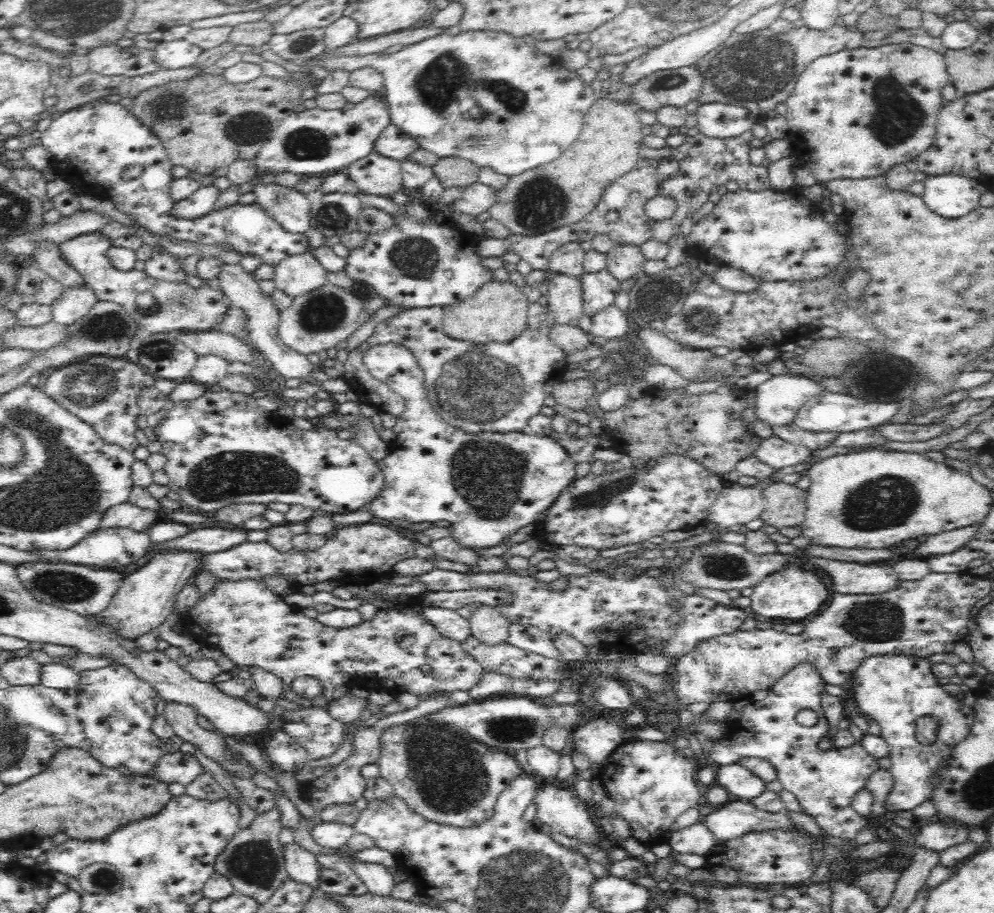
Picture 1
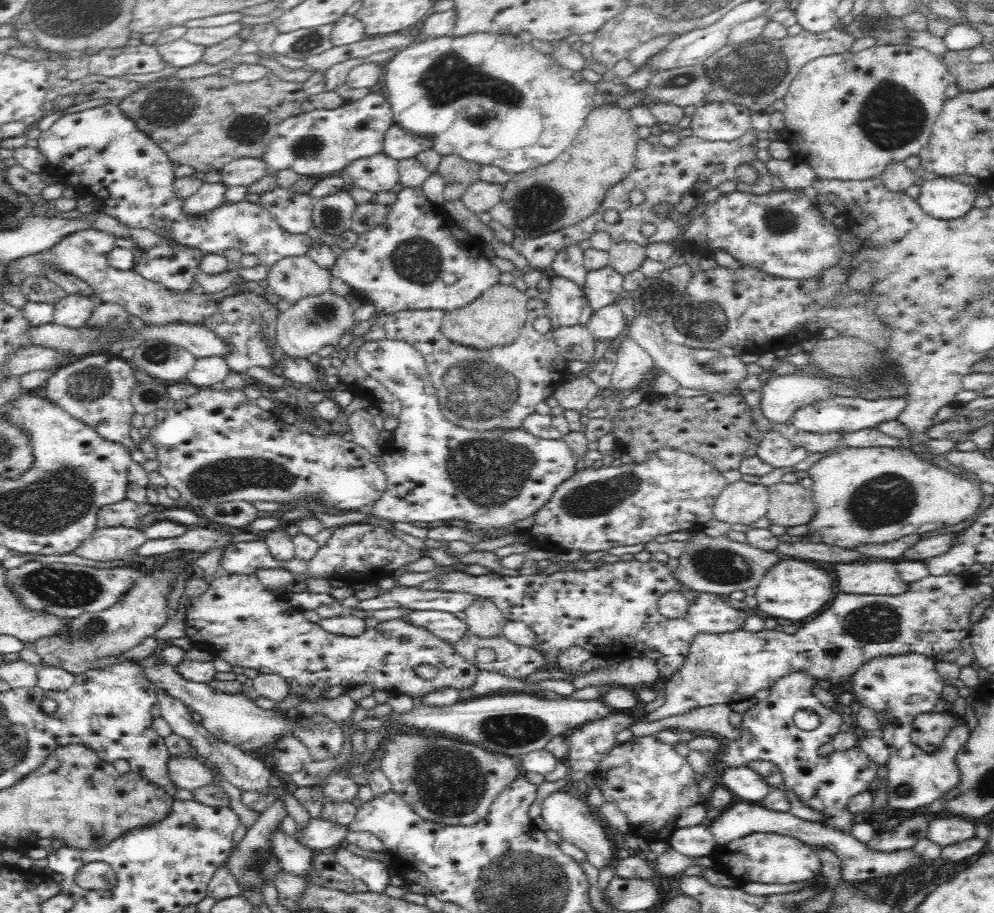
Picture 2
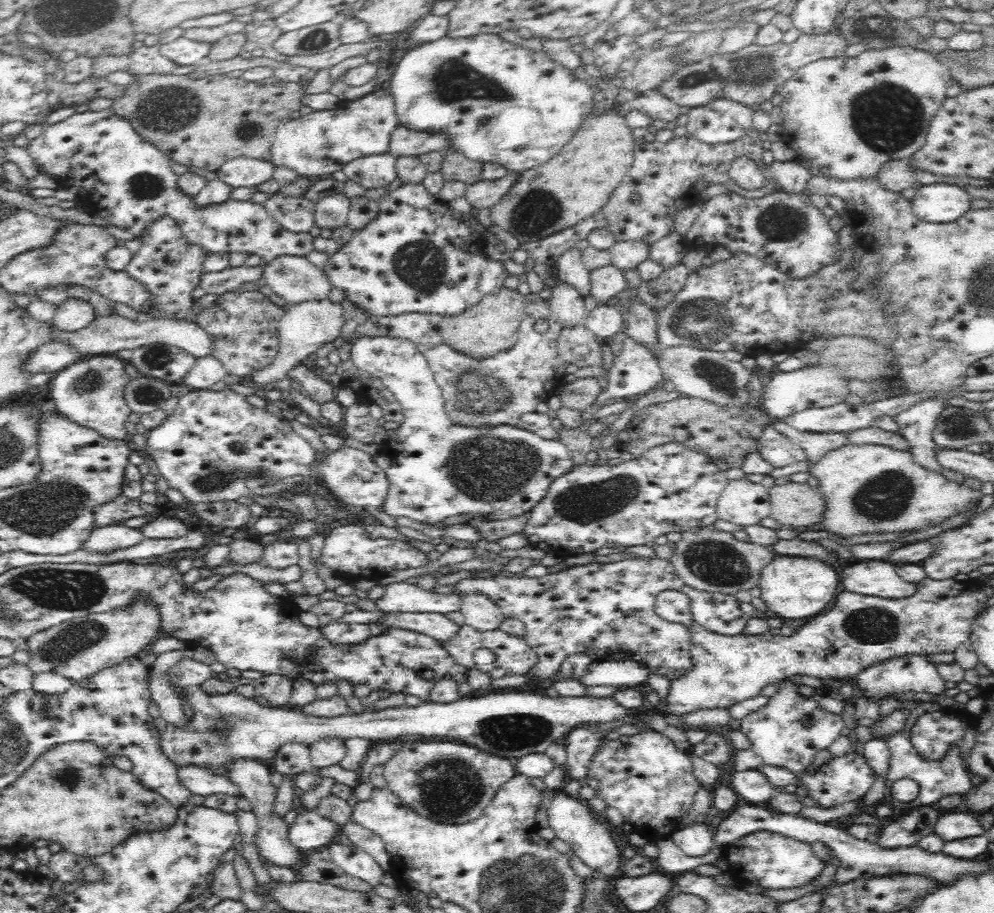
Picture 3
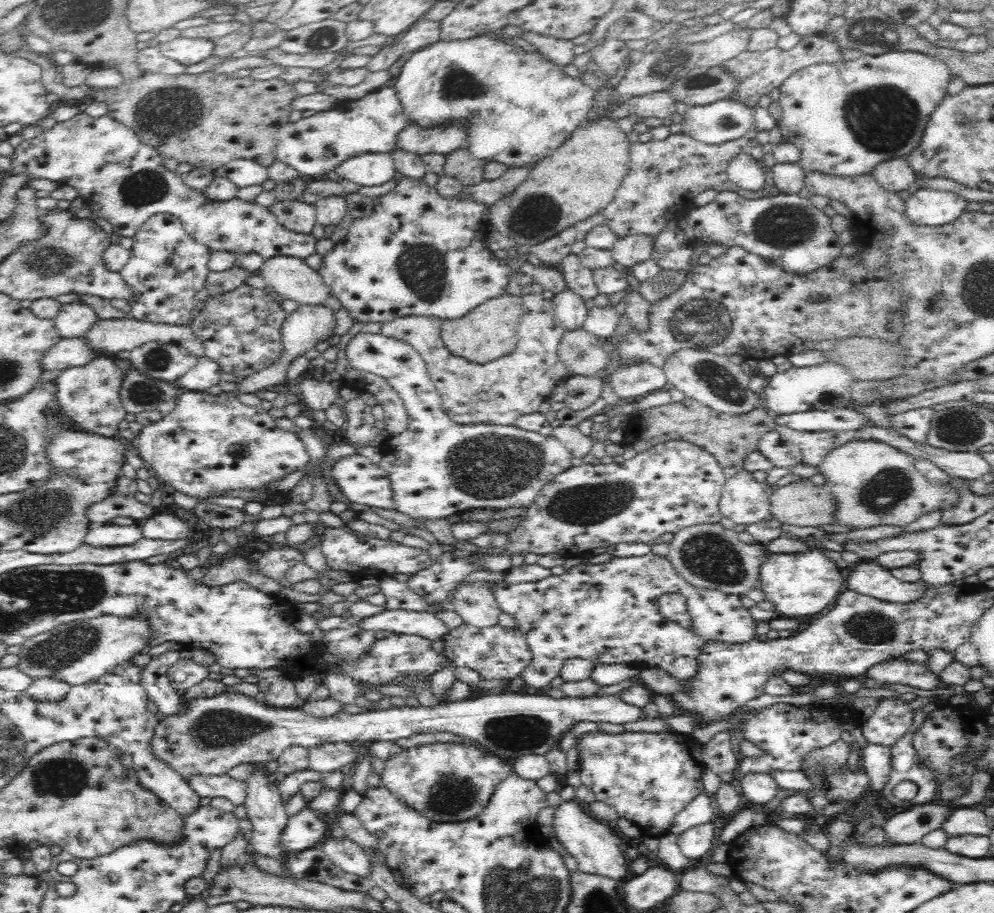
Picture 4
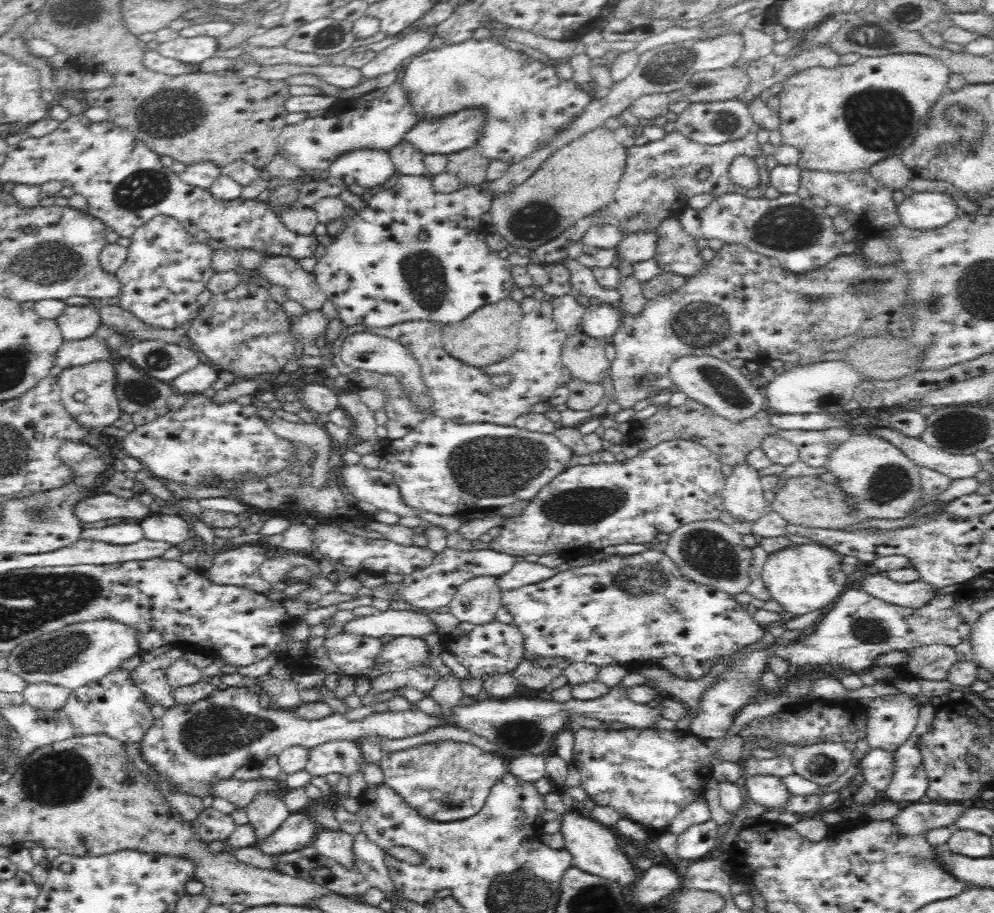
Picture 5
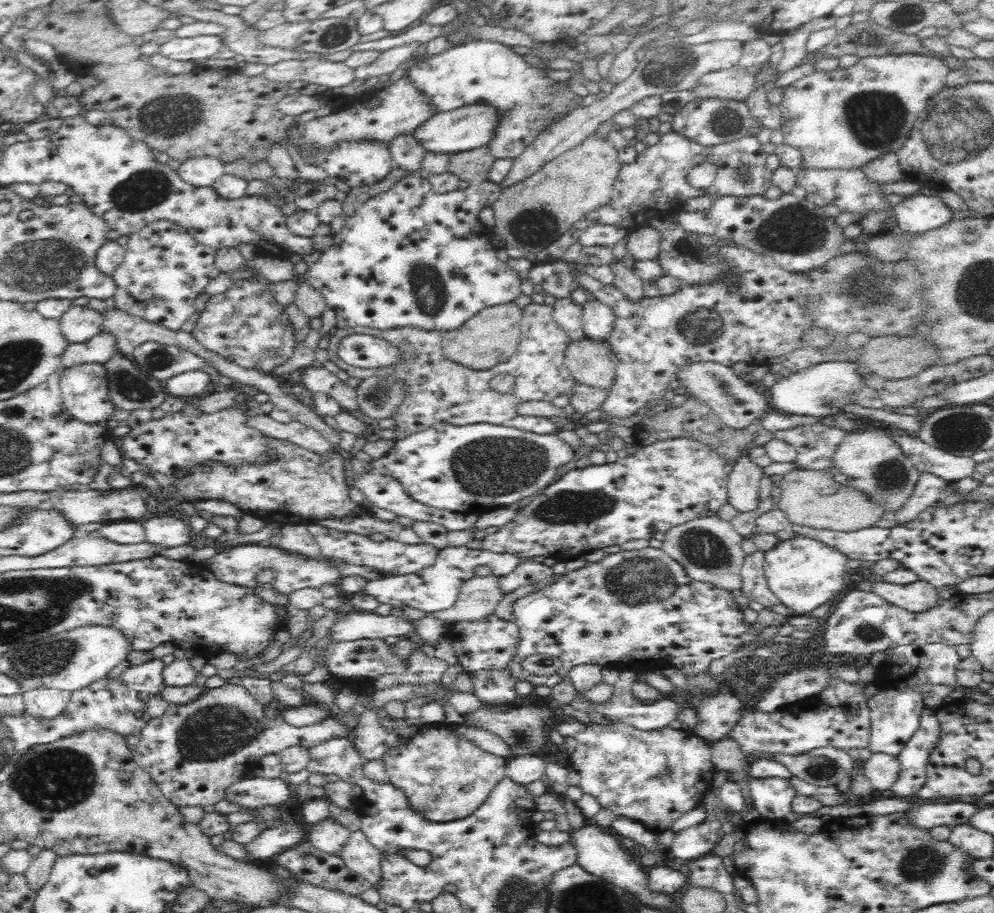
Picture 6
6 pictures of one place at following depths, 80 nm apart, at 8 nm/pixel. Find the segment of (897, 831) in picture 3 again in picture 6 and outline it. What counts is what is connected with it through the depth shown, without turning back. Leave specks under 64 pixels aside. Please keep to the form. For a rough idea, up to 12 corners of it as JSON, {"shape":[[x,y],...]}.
{"shape":[[926,804],[907,811],[912,824],[934,828],[966,824],[976,804]]}

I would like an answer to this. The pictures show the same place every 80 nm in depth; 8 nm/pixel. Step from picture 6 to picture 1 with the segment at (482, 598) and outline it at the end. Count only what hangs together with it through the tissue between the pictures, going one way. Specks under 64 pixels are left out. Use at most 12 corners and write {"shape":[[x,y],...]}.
{"shape":[[477,606],[470,632],[486,644],[506,641],[509,623],[497,607]]}

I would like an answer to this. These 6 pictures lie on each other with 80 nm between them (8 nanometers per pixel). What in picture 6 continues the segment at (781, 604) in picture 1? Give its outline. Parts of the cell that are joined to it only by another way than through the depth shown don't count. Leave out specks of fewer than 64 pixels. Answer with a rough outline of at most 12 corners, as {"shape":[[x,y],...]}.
{"shape":[[796,535],[763,553],[770,590],[794,615],[846,589],[847,556]]}

